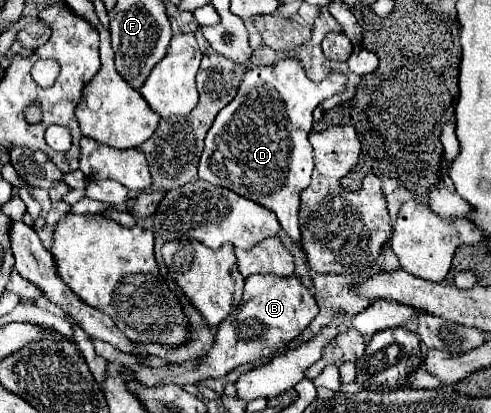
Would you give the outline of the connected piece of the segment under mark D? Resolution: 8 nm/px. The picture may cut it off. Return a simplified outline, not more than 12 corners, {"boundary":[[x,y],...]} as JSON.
{"boundary":[[255,67],[205,137],[199,179],[297,223],[313,109],[347,78]]}

